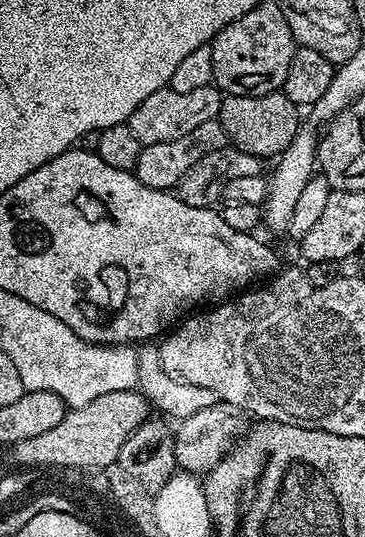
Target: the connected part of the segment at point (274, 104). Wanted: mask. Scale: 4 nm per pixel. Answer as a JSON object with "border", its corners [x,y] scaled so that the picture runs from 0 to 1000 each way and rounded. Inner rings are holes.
{"border":[[[767,169],[734,177],[682,181],[611,179],[608,197],[595,223],[614,236],[627,268],[679,289],[701,289],[721,296],[759,294],[800,266],[800,259],[822,244],[816,233],[819,197],[797,192]],[[740,292],[740,294],[737,294]]]}

